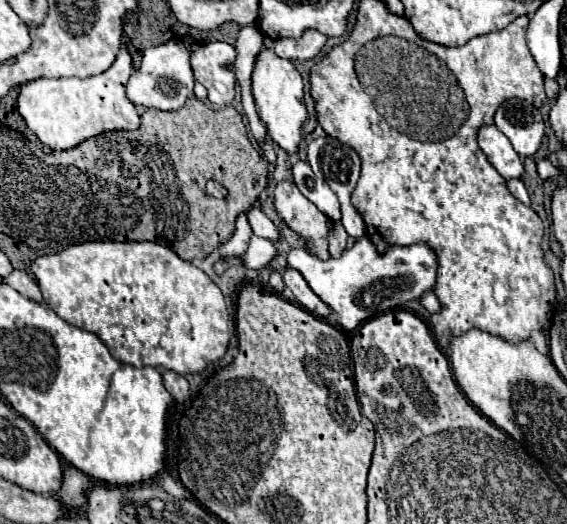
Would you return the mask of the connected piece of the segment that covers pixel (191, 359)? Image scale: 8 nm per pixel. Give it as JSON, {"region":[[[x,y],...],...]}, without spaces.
{"region":[[[84,242],[72,244],[56,254],[38,256],[32,262],[44,302],[76,328],[94,332],[108,346],[110,354],[124,364],[142,368],[154,366],[178,374],[202,372],[206,364],[226,354],[228,310],[220,288],[192,262],[182,260],[174,250],[158,242]]]}

